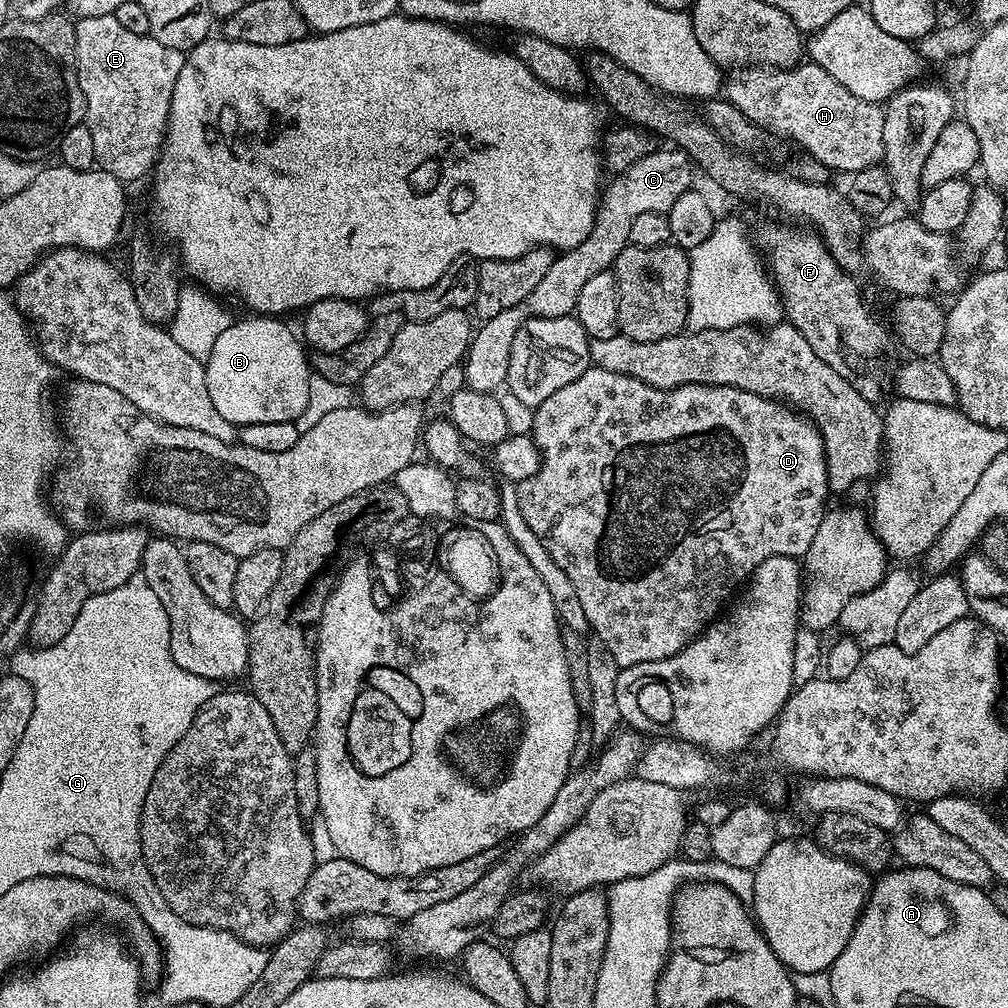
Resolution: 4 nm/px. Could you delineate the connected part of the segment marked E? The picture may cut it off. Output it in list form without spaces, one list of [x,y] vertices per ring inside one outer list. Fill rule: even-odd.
[[[115,14],[110,16],[99,16],[98,18],[79,17],[75,21],[76,25],[76,73],[80,79],[82,86],[82,94],[84,95],[84,106],[86,109],[86,123],[90,130],[90,135],[94,138],[94,154],[99,171],[108,172],[114,178],[118,178],[122,182],[128,180],[140,180],[144,175],[153,171],[154,165],[160,155],[161,147],[164,143],[164,132],[168,128],[168,115],[170,114],[170,102],[174,94],[174,82],[178,82],[178,74],[182,74],[182,66],[184,65],[185,53],[174,50],[170,46],[162,46],[162,42],[158,42],[151,34],[143,36],[142,34],[134,34],[131,30],[125,30],[118,22]]]

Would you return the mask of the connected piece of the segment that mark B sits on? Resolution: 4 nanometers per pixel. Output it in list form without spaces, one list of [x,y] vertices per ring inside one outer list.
[[[259,314],[249,317],[249,320],[233,319],[232,324],[222,330],[218,342],[214,342],[214,350],[207,353],[206,371],[210,398],[218,414],[222,414],[226,422],[237,426],[254,422],[295,422],[306,410],[309,401],[310,380],[314,375],[309,353],[301,337],[297,333],[295,336],[283,324],[283,319]]]

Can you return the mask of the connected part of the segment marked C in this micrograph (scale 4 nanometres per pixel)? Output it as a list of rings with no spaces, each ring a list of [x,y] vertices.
[[[675,146],[646,154],[639,162],[634,162],[630,170],[619,173],[612,185],[603,189],[596,210],[596,221],[586,238],[576,248],[561,251],[553,259],[550,270],[546,270],[546,278],[534,286],[534,290],[518,306],[510,306],[510,310],[502,310],[502,314],[494,314],[494,318],[484,320],[468,345],[466,359],[463,361],[464,383],[474,390],[495,393],[505,387],[510,370],[510,346],[514,342],[514,334],[520,327],[534,316],[558,318],[570,316],[576,311],[578,294],[582,286],[594,274],[609,271],[615,265],[618,254],[627,248],[630,222],[638,218],[638,214],[647,212],[669,213],[674,202],[685,199],[692,184],[694,165],[687,152],[681,152]]]

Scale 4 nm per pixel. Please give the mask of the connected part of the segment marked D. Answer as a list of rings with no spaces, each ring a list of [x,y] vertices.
[[[589,366],[581,376],[574,378],[574,382],[569,382],[568,385],[562,386],[562,390],[550,394],[550,398],[546,398],[546,402],[542,402],[534,409],[534,422],[532,423],[530,435],[532,441],[536,444],[536,449],[540,452],[540,468],[530,479],[521,480],[515,485],[518,510],[522,510],[522,518],[526,518],[526,523],[530,525],[530,530],[534,530],[534,534],[538,534],[538,538],[542,538],[542,546],[546,546],[546,550],[550,550],[550,558],[554,558],[554,562],[558,562],[558,566],[562,566],[562,570],[568,575],[570,582],[574,582],[574,590],[582,602],[582,611],[586,613],[586,622],[591,635],[596,635],[593,637],[599,643],[604,644],[606,650],[610,650],[610,654],[614,654],[614,662],[618,662],[621,669],[638,666],[642,662],[662,662],[662,658],[670,658],[674,654],[681,652],[691,640],[696,639],[709,624],[713,623],[721,615],[720,607],[724,603],[727,605],[733,599],[737,589],[751,577],[755,568],[762,566],[762,562],[766,562],[766,558],[774,558],[775,556],[803,558],[810,550],[810,542],[814,542],[814,534],[818,534],[818,526],[822,522],[826,511],[824,503],[827,502],[828,496],[830,497],[828,456],[824,453],[824,443],[820,437],[820,432],[816,429],[816,425],[807,416],[789,407],[787,403],[770,396],[759,396],[753,392],[738,390],[730,386],[687,384],[677,388],[655,388],[633,376],[614,374],[614,370],[602,370],[595,366]]]

